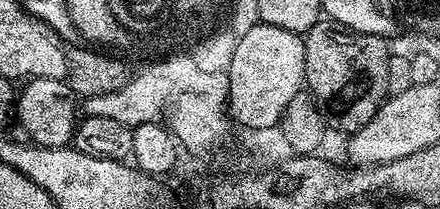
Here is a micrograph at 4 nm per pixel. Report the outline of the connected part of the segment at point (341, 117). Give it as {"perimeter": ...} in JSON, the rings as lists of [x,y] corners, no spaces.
{"perimeter":[[[319,23],[304,35],[304,71],[305,88],[314,94],[318,102],[318,110],[326,119],[331,130],[339,129],[343,135],[349,135],[364,127],[376,115],[376,111],[385,103],[389,94],[388,63],[392,49],[388,46],[387,38],[354,33],[352,30],[339,27],[333,23]]]}

